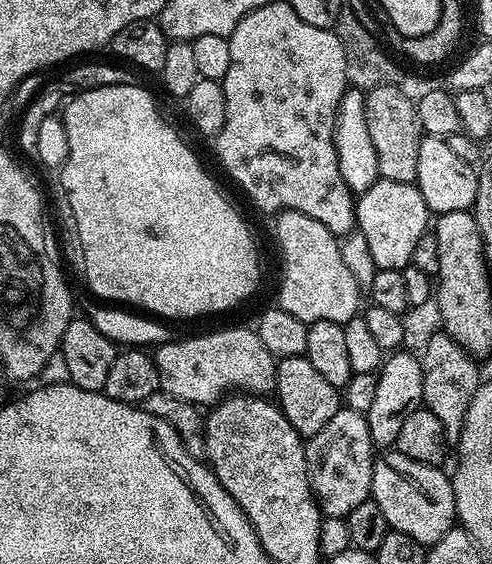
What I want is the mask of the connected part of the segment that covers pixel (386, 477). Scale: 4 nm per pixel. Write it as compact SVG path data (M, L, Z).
M384 450L372 462L372 495L385 516L389 529L410 534L414 542L430 546L457 523L454 490L449 473L434 464L414 462L406 454Z

